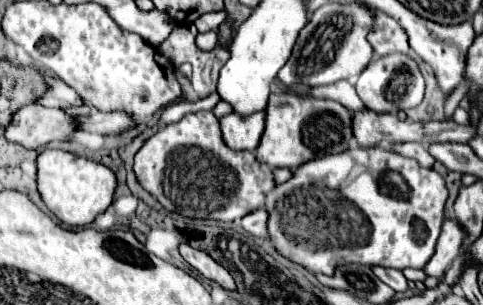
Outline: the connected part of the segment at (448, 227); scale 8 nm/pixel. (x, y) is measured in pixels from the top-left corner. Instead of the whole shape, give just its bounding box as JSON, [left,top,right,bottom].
[424,218,466,278]

